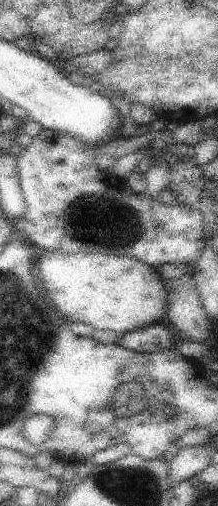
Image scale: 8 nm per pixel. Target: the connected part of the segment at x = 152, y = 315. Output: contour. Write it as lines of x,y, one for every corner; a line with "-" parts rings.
35,249
35,275
41,279
41,287
53,301
55,309
67,323
85,323
93,329
107,329
121,337
119,345
135,353
161,353
173,347
175,337
157,321
167,313
167,283
159,271
151,265
129,255
105,255
105,253
63,253
63,251
39,251

